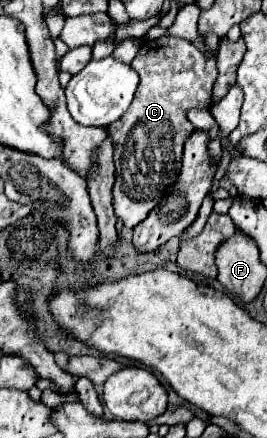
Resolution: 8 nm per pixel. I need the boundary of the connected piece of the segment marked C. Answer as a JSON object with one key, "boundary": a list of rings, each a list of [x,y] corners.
{"boundary":[[[206,34],[206,48],[212,50],[212,56],[204,54],[190,40],[162,36],[148,40],[132,60],[132,68],[140,76],[136,96],[128,112],[124,112],[116,124],[108,126],[112,140],[116,140],[116,182],[112,188],[112,204],[126,230],[140,224],[178,180],[182,148],[186,138],[194,132],[186,112],[192,108],[208,108],[212,102],[210,92],[212,84],[216,82],[218,50],[216,34]]]}

